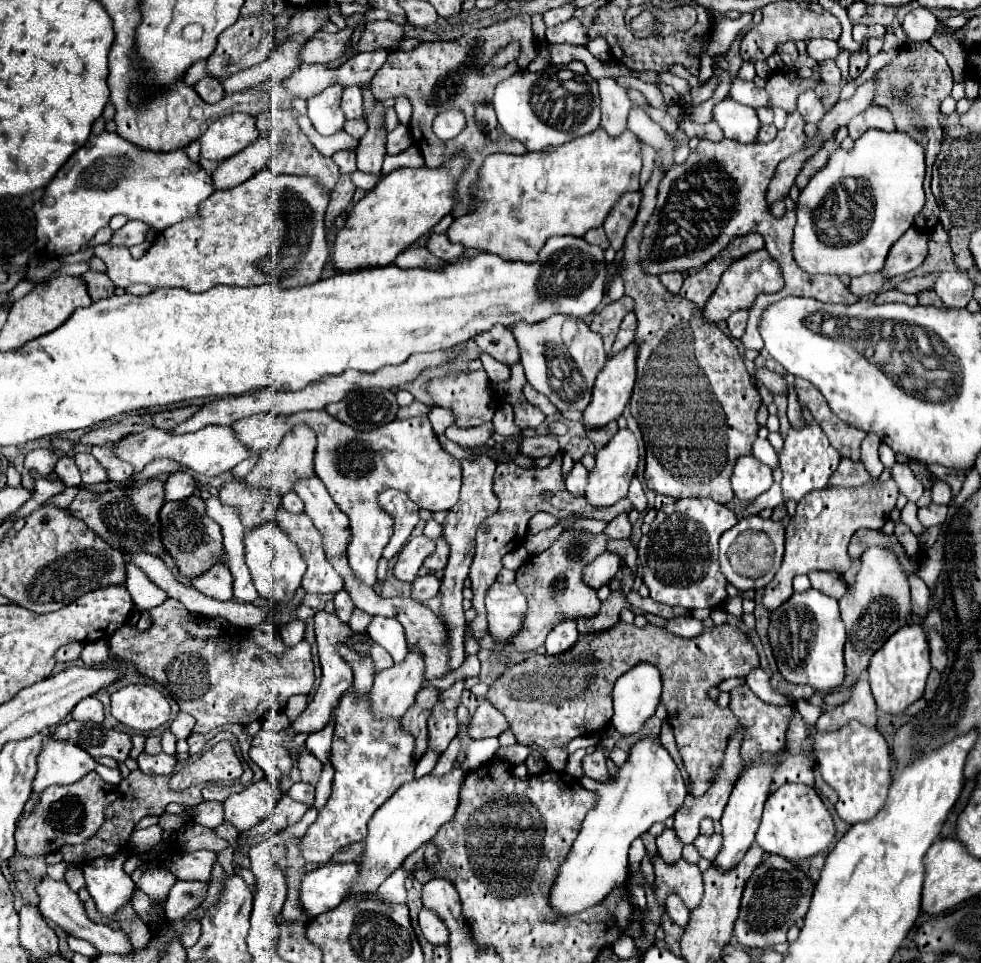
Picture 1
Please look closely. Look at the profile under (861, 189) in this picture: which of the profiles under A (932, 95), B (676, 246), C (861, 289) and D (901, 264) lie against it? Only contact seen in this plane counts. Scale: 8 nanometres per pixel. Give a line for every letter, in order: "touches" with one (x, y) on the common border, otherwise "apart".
A: touches (919, 212)
B: touches (795, 259)
C: touches (866, 273)
D: touches (892, 246)

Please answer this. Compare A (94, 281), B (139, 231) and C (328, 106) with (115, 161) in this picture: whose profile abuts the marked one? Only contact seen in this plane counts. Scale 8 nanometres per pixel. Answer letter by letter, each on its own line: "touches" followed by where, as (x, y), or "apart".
A: apart
B: touches (142, 221)
C: apart

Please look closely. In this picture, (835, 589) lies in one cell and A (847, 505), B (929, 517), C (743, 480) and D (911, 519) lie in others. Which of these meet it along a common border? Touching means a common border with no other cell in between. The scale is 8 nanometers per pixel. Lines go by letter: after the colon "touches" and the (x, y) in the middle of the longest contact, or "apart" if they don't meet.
A: touches (825, 571)
B: apart
C: apart
D: apart

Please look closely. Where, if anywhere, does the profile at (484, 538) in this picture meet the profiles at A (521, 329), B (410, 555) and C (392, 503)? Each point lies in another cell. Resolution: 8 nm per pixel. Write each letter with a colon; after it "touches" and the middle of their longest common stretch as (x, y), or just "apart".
A: apart
B: apart
C: apart

